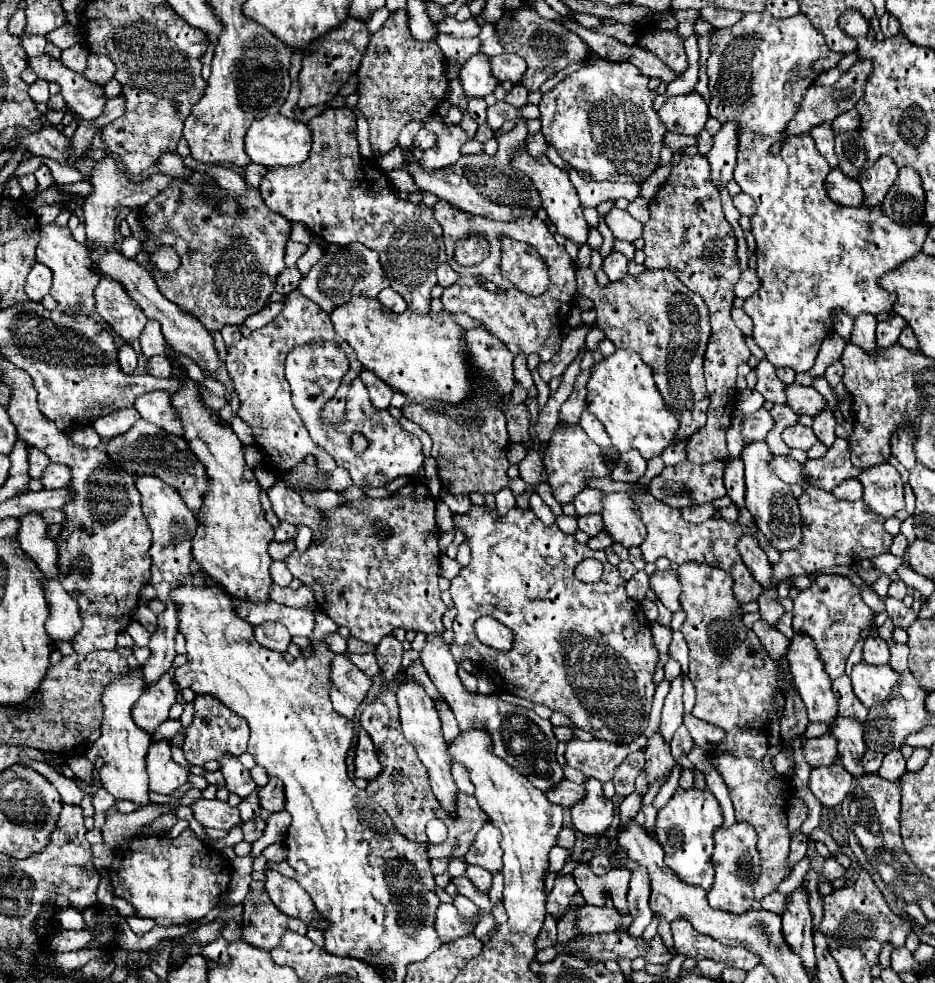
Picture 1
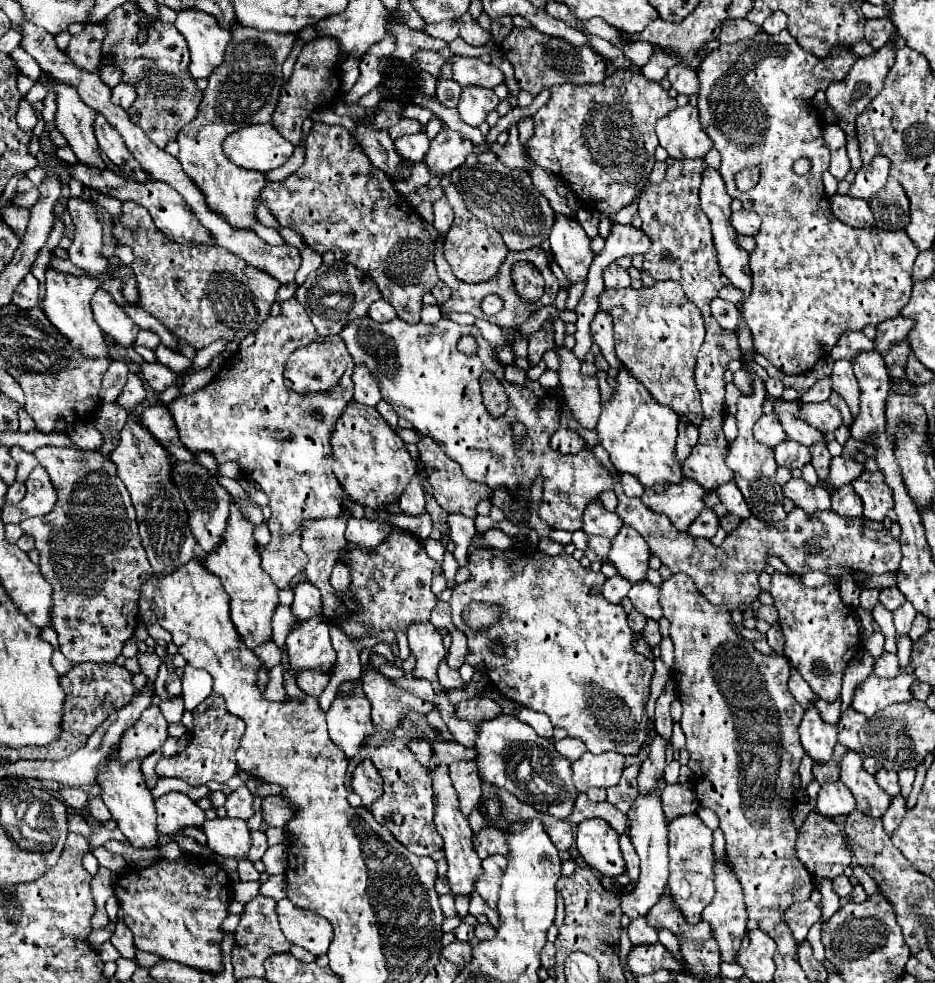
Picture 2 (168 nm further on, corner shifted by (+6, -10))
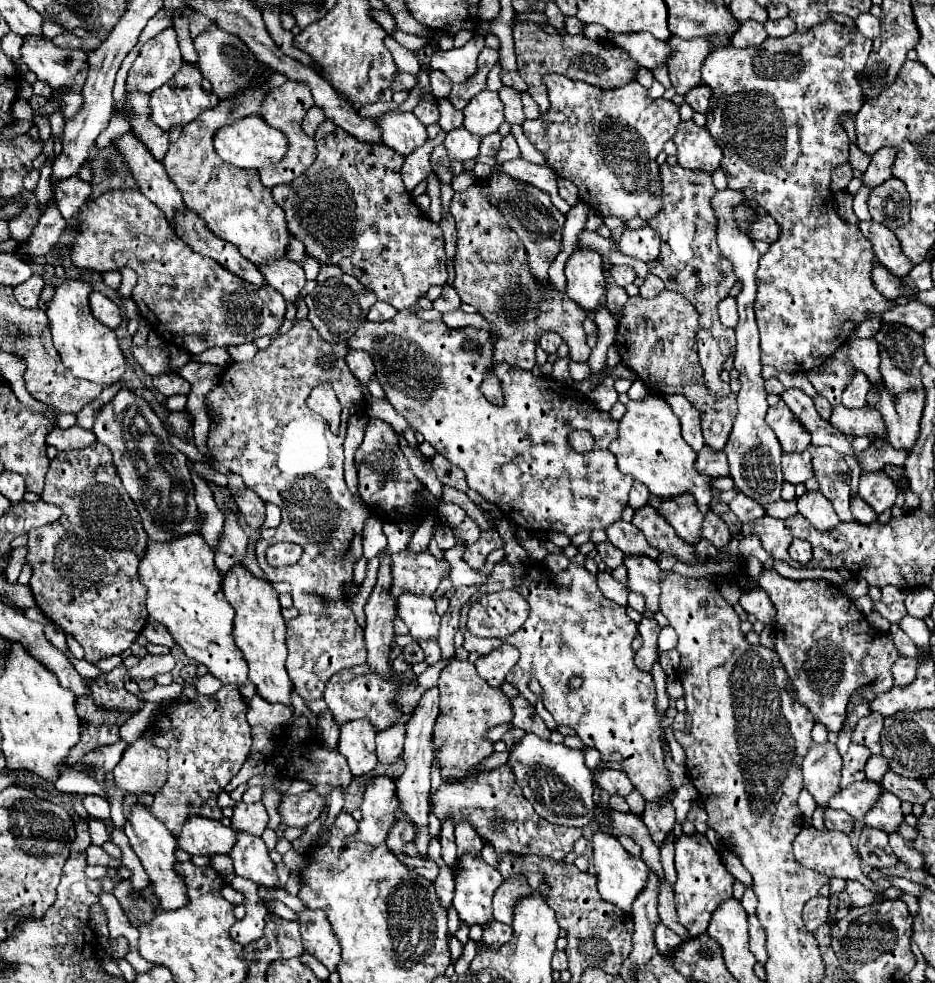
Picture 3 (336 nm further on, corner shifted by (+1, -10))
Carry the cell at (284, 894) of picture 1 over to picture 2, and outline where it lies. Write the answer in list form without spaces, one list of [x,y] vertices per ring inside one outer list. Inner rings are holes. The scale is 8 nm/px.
[[[290,899],[278,901],[280,929],[292,945],[308,949],[312,955],[326,955],[332,941],[332,925],[306,909],[298,909]]]

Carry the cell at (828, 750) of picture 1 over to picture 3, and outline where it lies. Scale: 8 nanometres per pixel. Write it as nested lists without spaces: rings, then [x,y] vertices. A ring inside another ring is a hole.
[[[849,745],[849,751],[843,755],[841,787],[865,779],[865,763],[869,755],[869,749],[863,749],[861,745]]]

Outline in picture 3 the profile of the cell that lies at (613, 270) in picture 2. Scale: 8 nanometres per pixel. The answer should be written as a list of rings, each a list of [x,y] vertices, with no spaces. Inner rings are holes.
[[[613,265],[613,267],[611,267],[611,277],[613,277],[613,281],[615,281],[619,287],[627,287],[629,283],[633,283],[635,271],[633,271],[631,267],[625,267],[625,265]]]

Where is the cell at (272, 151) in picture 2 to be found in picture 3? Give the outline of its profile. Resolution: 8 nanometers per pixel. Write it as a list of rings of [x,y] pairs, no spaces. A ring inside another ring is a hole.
[[[247,117],[243,121],[235,121],[235,125],[227,125],[215,133],[213,139],[215,151],[225,163],[231,163],[241,169],[263,169],[267,165],[279,163],[287,153],[287,137],[279,133],[279,129],[267,125],[263,117]]]

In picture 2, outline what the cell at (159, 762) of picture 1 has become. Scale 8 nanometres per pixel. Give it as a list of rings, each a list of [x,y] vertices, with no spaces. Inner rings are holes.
[[[170,791],[156,799],[158,811],[158,833],[178,835],[186,827],[202,829],[204,811],[184,793]]]

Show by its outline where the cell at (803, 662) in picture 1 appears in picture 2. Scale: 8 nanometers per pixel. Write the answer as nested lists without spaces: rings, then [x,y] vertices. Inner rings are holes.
[[[810,707],[804,713],[798,733],[802,739],[802,747],[806,755],[814,761],[814,765],[822,765],[832,759],[836,737],[838,737],[838,727],[824,723],[814,707]]]

